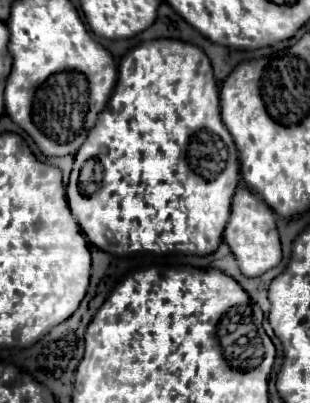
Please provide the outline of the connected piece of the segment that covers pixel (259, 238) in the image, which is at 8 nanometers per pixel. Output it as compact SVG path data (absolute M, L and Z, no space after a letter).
M240 188L234 194L232 216L224 230L224 242L232 248L232 254L236 256L238 266L246 276L260 276L282 260L276 216L270 210L270 206L266 206L266 202L262 202L262 198L258 198L248 188Z

